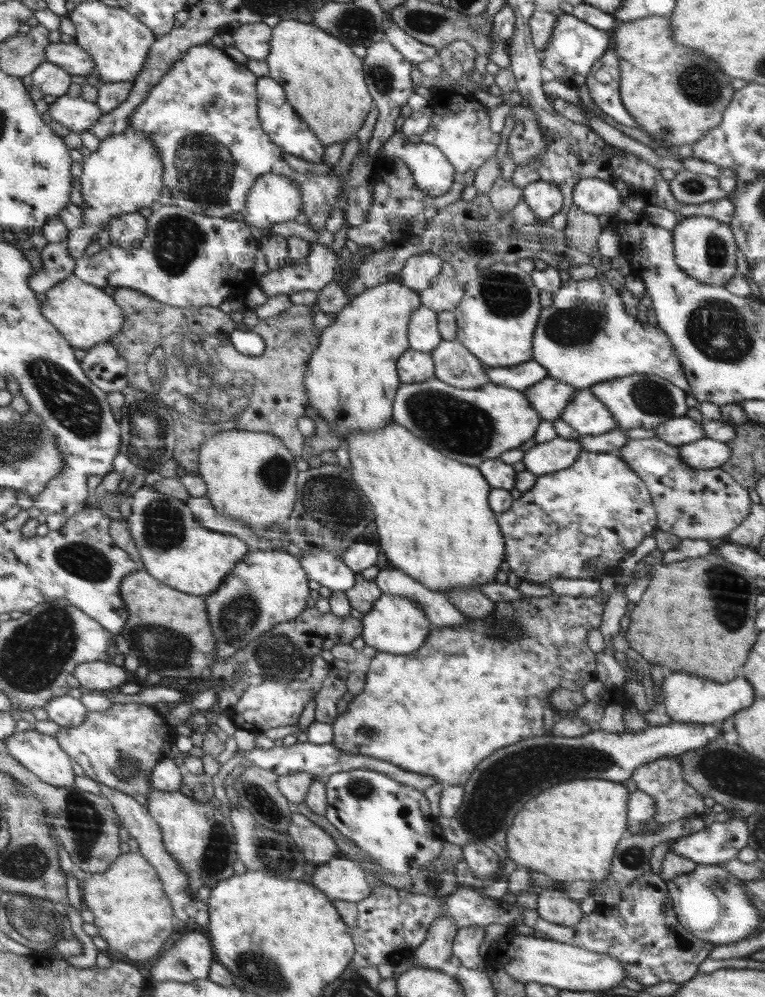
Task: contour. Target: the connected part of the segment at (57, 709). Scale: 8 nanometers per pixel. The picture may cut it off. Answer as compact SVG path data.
M70 694L54 698L47 706L50 719L60 723L63 727L78 727L86 722L88 709L81 699Z

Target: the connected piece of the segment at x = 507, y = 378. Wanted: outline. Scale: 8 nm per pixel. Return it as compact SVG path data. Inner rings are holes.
M534 359L514 367L484 366L490 383L520 389L523 392L549 376L548 369Z

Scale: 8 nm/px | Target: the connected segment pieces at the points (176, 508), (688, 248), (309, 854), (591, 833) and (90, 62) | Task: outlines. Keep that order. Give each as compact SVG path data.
M144 485L134 494L132 503L129 528L142 552L143 567L182 592L201 597L215 593L246 558L248 544L242 538L198 523L192 507L176 495L166 495L160 489Z
M690 216L684 217L684 220L671 230L677 265L690 279L720 287L732 280L732 276L736 274L736 244L730 228L728 224L706 216Z
M300 813L293 814L288 833L296 841L307 862L313 865L329 863L338 854L334 838Z
M586 779L558 784L548 788L538 796L538 800L530 800L514 818L514 828L510 828L509 858L526 868L548 874L557 881L584 880L586 882L604 883L610 874L614 852L622 834L628 830L626 812L629 812L630 792L618 781L604 779Z
M77 41L51 43L46 50L46 60L62 65L62 68L68 69L78 80L83 80L85 76L94 76L98 72L92 53Z

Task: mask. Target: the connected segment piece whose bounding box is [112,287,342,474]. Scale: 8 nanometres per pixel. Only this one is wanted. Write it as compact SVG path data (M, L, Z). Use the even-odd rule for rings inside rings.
M123 287L118 288L117 293L113 297L118 301L118 304L122 305L122 308L125 308L126 315L128 315L128 322L124 324L122 334L118 334L118 336L112 340L112 344L129 362L129 378L132 388L136 388L136 390L140 388L142 392L146 392L146 394L150 396L150 401L157 401L158 404L165 405L166 408L173 410L173 420L176 422L175 428L177 430L177 448L175 450L176 459L186 470L195 471L198 474L201 470L201 452L204 444L206 444L210 438L213 438L213 436L237 429L250 432L274 433L274 435L280 437L280 440L282 440L282 443L286 444L286 447L290 448L290 452L292 452L294 456L302 456L302 458L305 458L306 460L319 456L321 452L324 452L324 450L335 451L340 447L340 444L342 444L340 437L332 433L335 430L333 430L331 422L325 420L325 418L318 413L318 410L310 405L308 395L306 395L306 385L304 385L306 364L309 363L308 360L310 360L312 352L314 352L316 346L318 346L318 332L314 330L314 327L316 326L312 324L312 311L314 311L315 305L304 306L302 304L293 304L290 308L286 308L284 312L280 312L280 314L276 314L276 316L267 319L260 319L258 324L250 327L244 326L239 322L234 322L230 317L230 314L223 312L220 307L208 306L180 308L170 306L170 304L164 304L164 302L160 302L160 300L156 300L156 298L152 298L152 296L146 296L138 290ZM239 328L245 328L246 330L255 332L264 339L266 348L260 356L246 356L246 354L242 354L242 352L234 346L234 343L231 341L231 336L233 332ZM298 416L309 416L314 421L316 424L314 435L303 436L300 434L298 428L296 428L296 418L298 418Z

